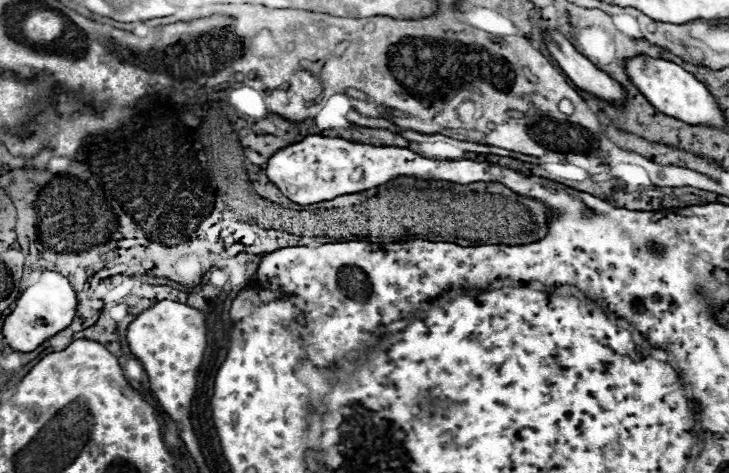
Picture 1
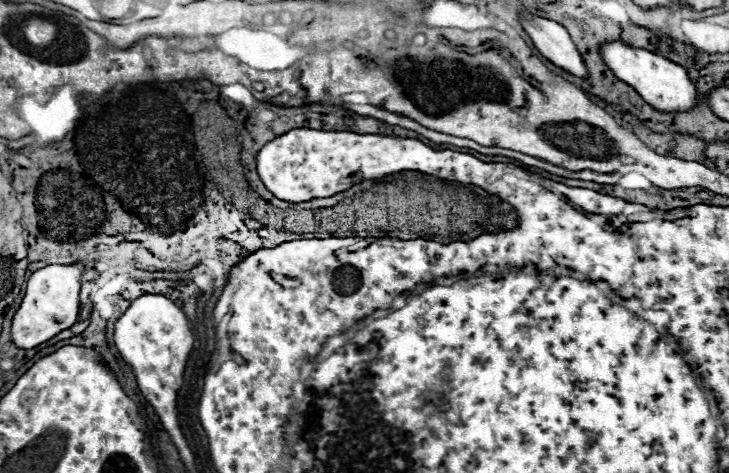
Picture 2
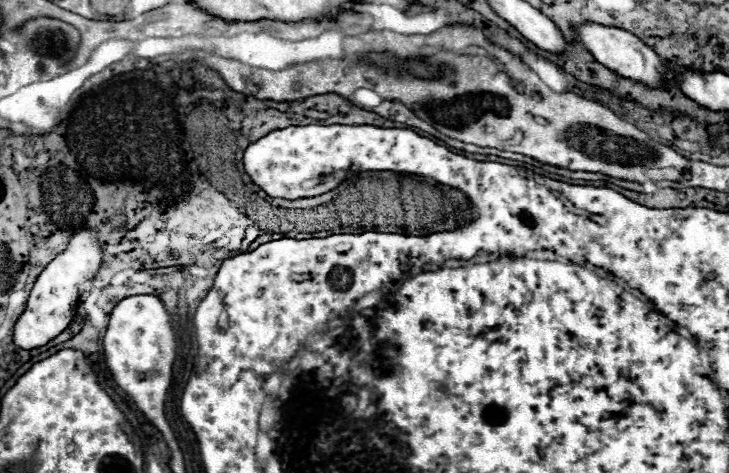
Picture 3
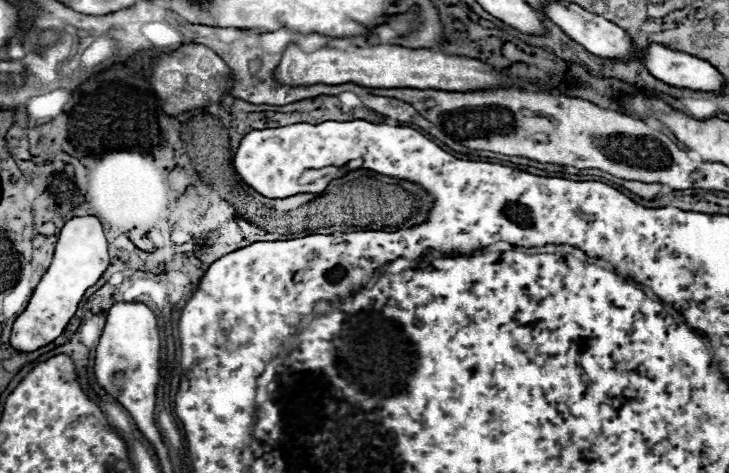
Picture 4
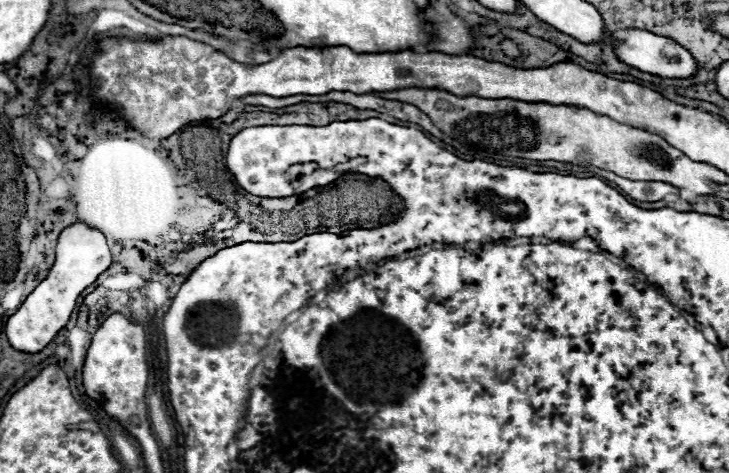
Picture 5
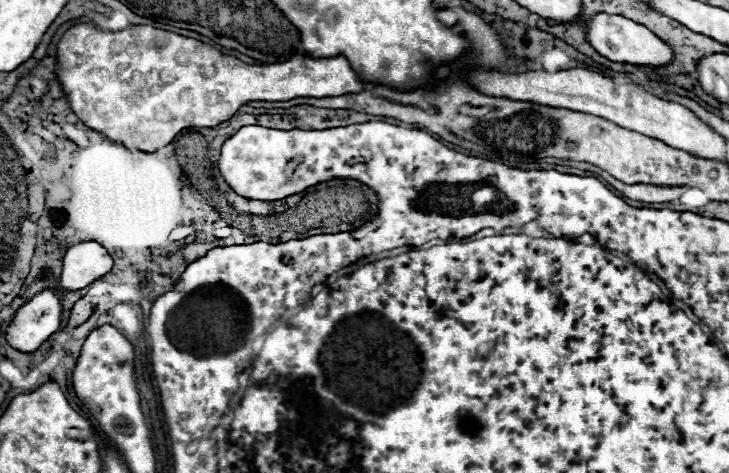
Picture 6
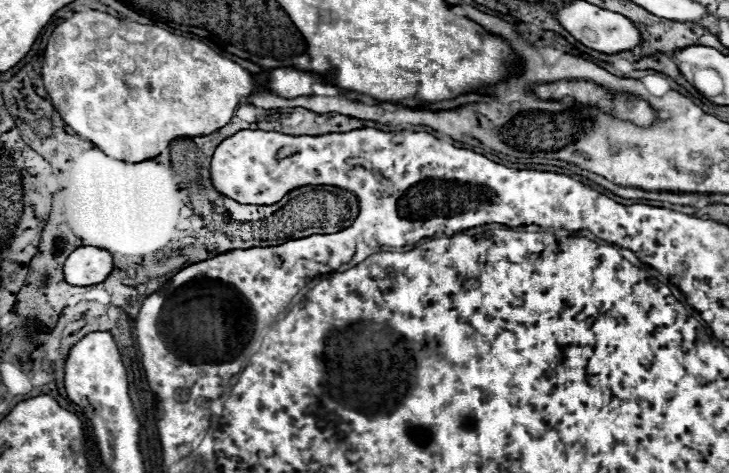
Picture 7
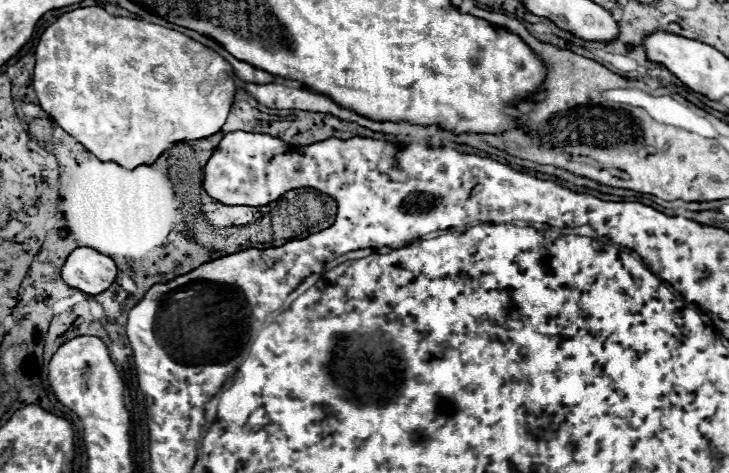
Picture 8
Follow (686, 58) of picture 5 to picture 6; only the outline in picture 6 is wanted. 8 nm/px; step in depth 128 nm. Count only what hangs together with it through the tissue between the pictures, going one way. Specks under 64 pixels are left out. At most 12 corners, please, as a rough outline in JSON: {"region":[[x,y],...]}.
{"region":[[624,16],[586,20],[590,44],[612,62],[666,66],[674,50]]}

